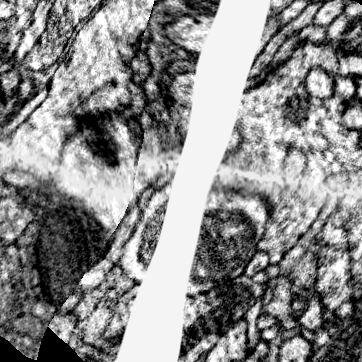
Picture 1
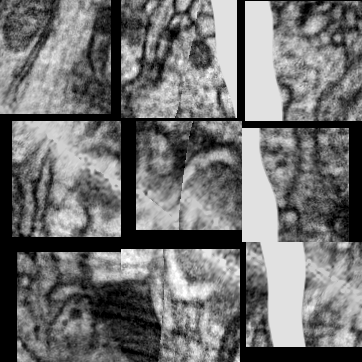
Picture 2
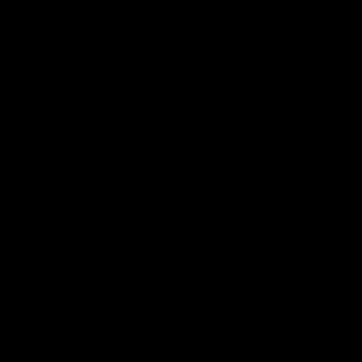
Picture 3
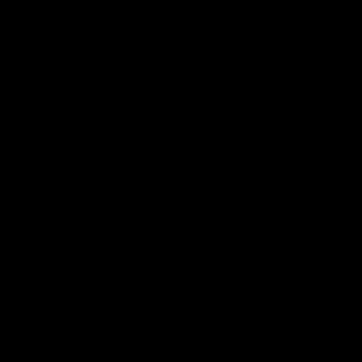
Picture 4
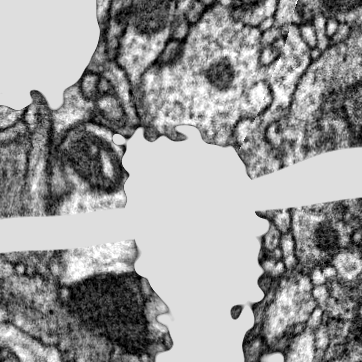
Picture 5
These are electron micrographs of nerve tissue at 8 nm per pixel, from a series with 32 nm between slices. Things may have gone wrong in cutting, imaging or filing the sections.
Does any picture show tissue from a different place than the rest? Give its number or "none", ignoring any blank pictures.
none

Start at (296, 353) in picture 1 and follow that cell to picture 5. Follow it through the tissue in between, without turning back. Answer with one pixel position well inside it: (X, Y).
(348, 262)

